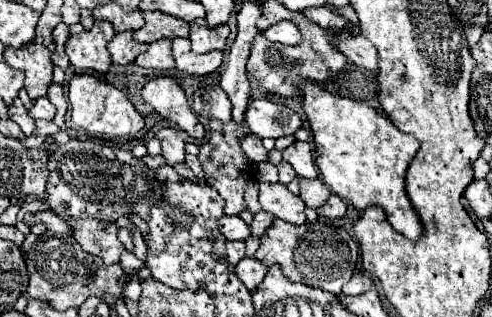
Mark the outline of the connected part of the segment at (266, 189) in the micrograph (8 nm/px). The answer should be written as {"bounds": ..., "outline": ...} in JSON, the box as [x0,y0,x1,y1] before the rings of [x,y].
{"bounds":[259,183,305,225],"outline":[[[261,183],[259,185],[259,203],[263,211],[275,215],[277,219],[303,225],[305,223],[305,205],[299,203],[299,197],[293,195],[285,185],[279,183]]]}

